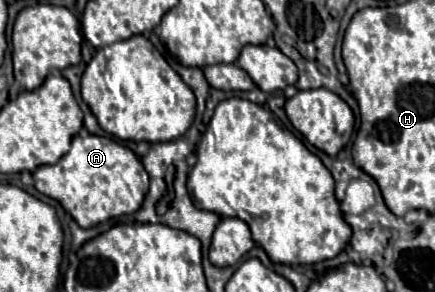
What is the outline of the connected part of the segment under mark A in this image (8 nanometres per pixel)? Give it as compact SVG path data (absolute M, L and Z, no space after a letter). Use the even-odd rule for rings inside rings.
M76 135L70 151L56 165L42 165L34 173L34 187L56 199L80 227L90 229L112 217L136 213L148 193L148 173L142 161L124 145L110 137Z

